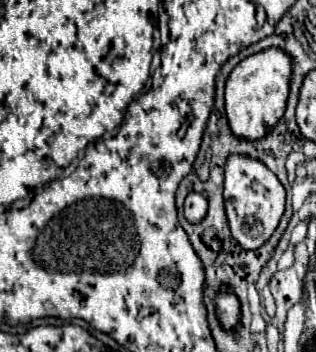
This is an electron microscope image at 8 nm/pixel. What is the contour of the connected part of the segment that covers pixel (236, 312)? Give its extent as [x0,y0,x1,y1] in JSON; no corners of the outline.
[216,290,240,328]

